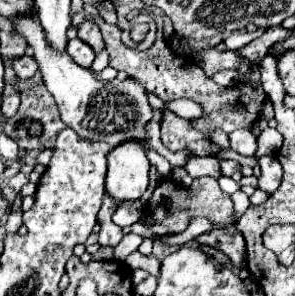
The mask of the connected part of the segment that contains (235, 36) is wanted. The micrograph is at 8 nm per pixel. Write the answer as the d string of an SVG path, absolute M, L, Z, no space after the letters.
M259 28L257 31L252 33L235 31L224 40L224 44L228 50L237 50L254 39L259 38L264 31L264 28Z

